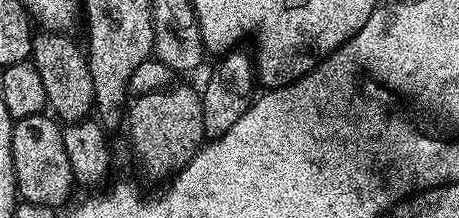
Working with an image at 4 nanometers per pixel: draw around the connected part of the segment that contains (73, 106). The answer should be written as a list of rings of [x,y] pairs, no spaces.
[[[37,31],[32,37],[30,57],[31,64],[42,78],[42,87],[46,89],[48,108],[64,122],[89,119],[96,103],[94,82],[85,49],[81,45],[79,48],[70,37],[71,35],[62,32]]]

